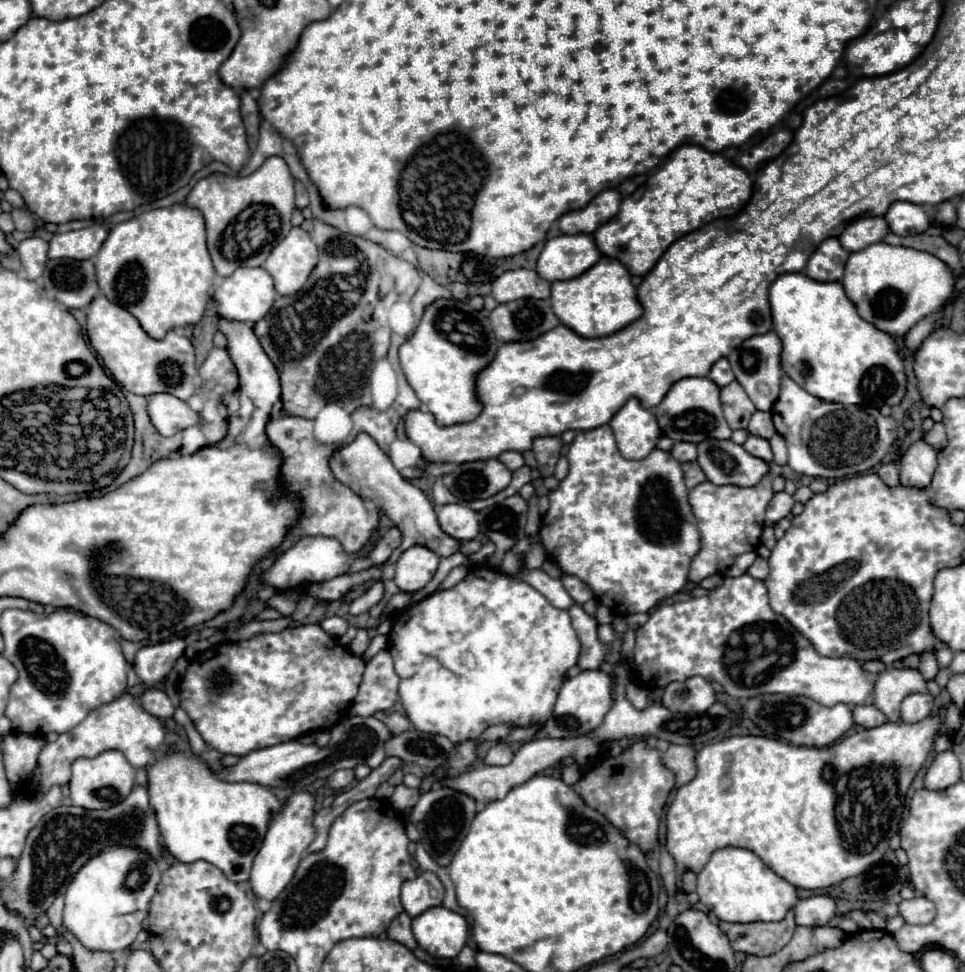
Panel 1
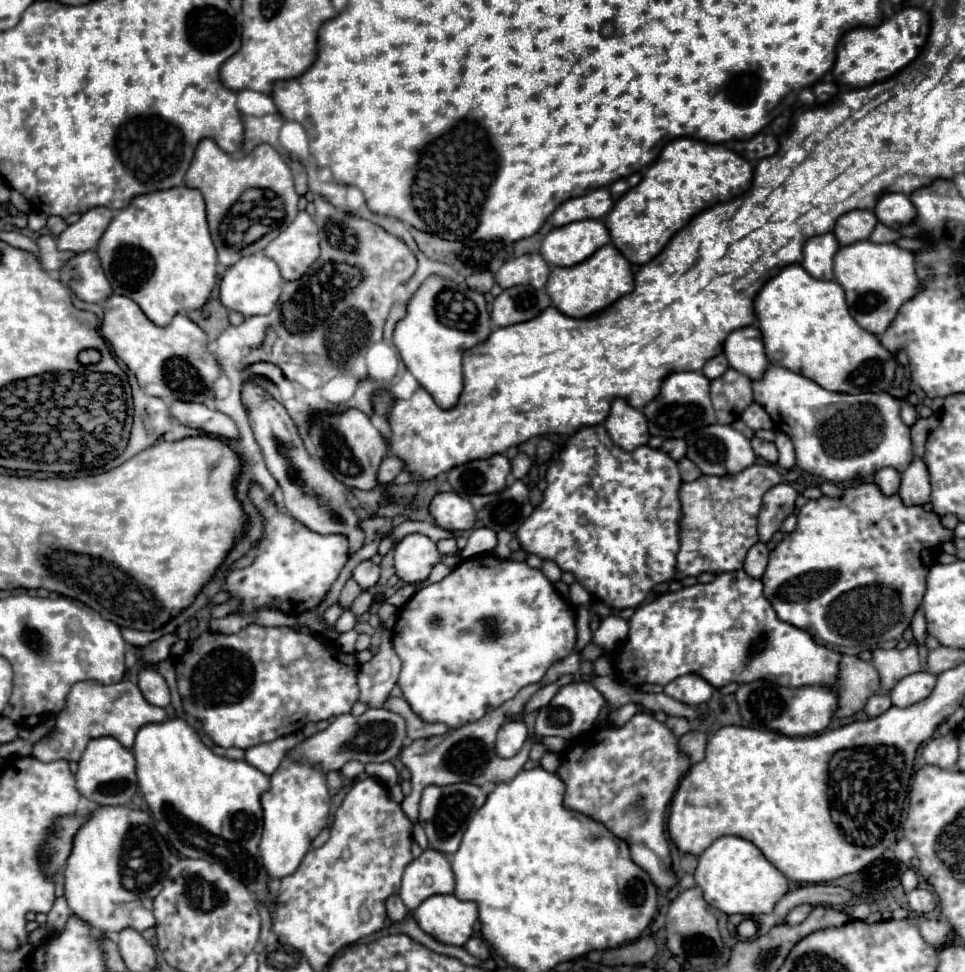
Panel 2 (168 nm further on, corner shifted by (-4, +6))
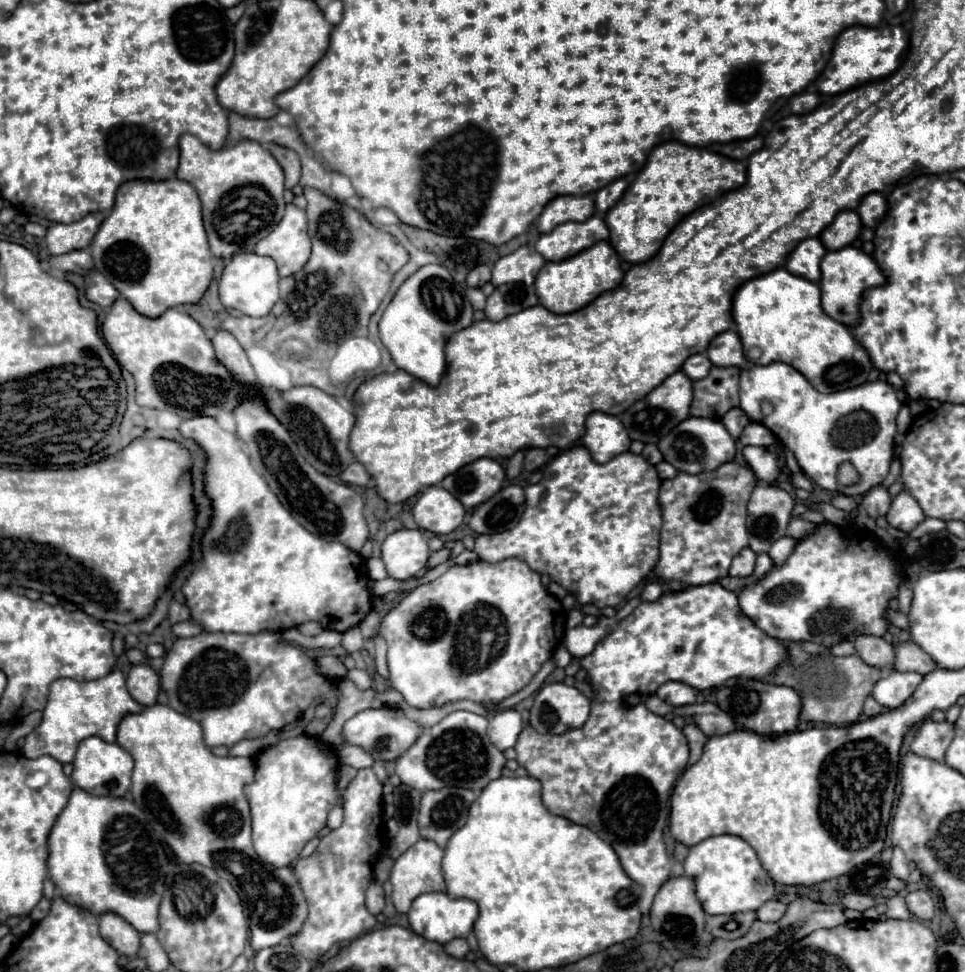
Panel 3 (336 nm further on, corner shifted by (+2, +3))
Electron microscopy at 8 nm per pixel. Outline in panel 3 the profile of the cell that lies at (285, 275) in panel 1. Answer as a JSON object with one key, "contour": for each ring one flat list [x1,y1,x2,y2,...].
{"contour":[[289,204,283,220,267,238,257,242,255,252,259,256,273,258,281,276,293,276,299,272,311,254,305,210]]}

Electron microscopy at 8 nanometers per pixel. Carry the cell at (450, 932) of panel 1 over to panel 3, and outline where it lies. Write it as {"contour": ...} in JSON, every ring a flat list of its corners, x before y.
{"contour":[[431,892,431,894,421,894,413,900,413,906,407,918,415,934,421,934,423,938,429,938,439,944,447,944,455,938,465,938,471,932,473,922,477,918,477,904,467,898,453,900,443,892]]}

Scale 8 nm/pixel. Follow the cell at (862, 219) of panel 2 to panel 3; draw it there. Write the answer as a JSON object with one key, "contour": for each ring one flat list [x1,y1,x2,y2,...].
{"contour":[[845,210,839,212,837,218,821,232,819,240,827,250,839,250,849,246,859,234,861,234,861,218,855,210]]}

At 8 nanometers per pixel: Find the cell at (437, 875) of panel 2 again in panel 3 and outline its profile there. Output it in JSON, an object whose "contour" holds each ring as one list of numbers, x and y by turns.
{"contour":[[423,838,395,860,389,880,391,880,391,886,393,886,391,900,393,900,395,910,399,914,407,914,411,904,413,904,413,900,419,894,445,892,445,878,443,878,443,870,441,870,441,860,443,860,443,850,435,842,423,840]]}

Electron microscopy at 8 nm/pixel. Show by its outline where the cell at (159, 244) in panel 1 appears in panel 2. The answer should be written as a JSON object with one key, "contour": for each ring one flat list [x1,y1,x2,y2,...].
{"contour":[[187,185,133,197,131,203,111,219,99,239,97,255,113,291,133,299,141,311,161,327,171,323,171,319,181,311,203,307,217,283,217,253,207,229,203,195,199,189,191,189]]}

